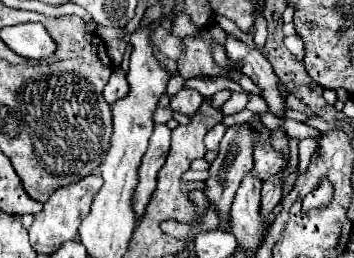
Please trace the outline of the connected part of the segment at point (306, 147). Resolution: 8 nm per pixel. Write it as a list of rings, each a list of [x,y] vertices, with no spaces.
[[[303,139],[298,144],[299,170],[297,175],[301,175],[307,171],[310,159],[314,154],[317,145],[313,139]]]

